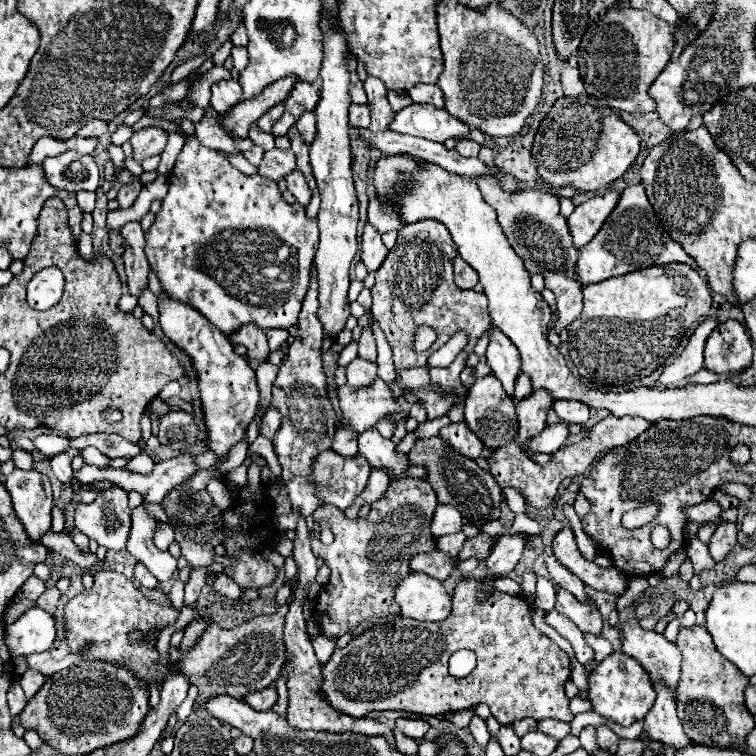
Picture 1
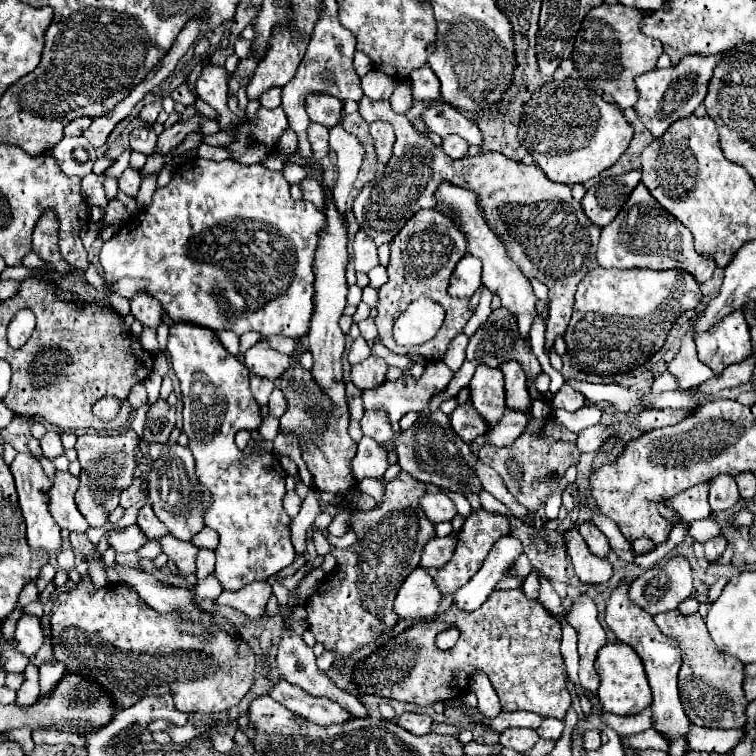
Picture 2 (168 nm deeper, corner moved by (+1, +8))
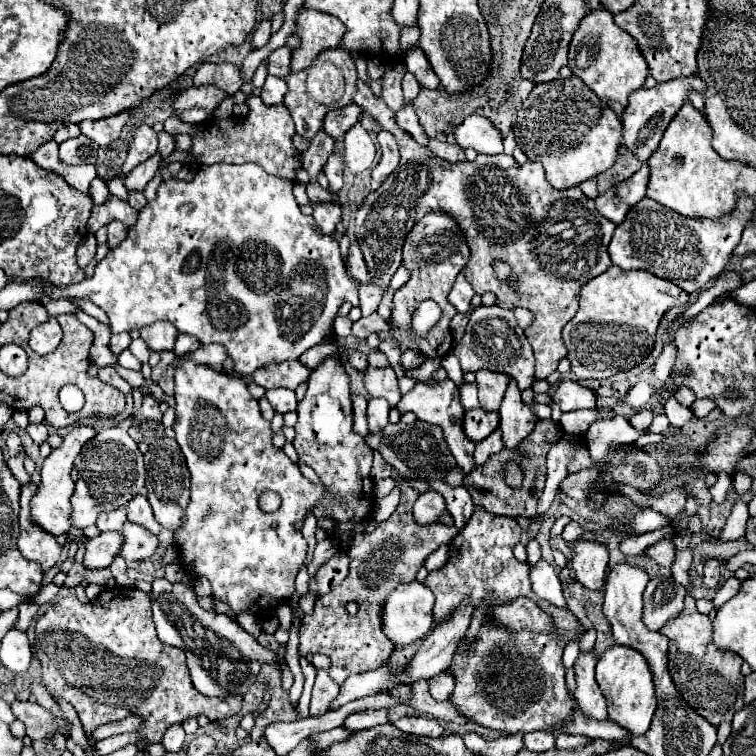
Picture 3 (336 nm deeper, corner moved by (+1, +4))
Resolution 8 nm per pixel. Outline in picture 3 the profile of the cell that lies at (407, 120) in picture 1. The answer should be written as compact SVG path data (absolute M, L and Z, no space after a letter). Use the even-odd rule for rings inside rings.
M469 116L455 128L455 142L461 148L473 148L479 154L499 154L503 152L503 140L499 130L483 116Z

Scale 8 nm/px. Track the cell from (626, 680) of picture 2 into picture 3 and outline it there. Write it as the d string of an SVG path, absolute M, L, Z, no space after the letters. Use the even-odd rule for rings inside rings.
M615 644L599 656L595 672L597 672L595 674L597 684L607 700L609 718L615 720L619 726L627 728L631 734L647 732L655 712L655 688L653 688L649 666L643 660L643 656L639 656L639 652L635 652L633 648Z

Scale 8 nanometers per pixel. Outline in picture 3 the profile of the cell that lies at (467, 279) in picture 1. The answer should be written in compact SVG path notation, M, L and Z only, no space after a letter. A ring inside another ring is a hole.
M461 272L455 280L455 286L449 292L449 302L457 308L457 312L467 312L471 308L471 298L475 296L475 290L467 282L465 274Z

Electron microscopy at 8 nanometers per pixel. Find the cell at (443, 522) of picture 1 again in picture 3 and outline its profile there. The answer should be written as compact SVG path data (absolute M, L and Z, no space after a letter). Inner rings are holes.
M429 490L421 494L413 506L413 516L417 524L433 524L439 522L439 518L445 512L445 500L439 492Z

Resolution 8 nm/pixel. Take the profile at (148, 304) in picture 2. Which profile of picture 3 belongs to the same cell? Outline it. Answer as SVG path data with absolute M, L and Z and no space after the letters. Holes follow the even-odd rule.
M153 322L149 326L143 326L139 330L139 334L149 344L151 350L163 352L163 350L173 350L177 328L167 322Z

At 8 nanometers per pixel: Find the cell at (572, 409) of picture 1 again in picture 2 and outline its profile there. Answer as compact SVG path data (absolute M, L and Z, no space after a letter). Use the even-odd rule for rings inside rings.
M563 384L563 386L559 388L559 392L553 396L551 402L553 402L555 408L563 408L563 410L567 410L567 412L575 412L575 410L583 408L587 400L585 400L585 396L583 396L579 390L569 388L569 384Z

